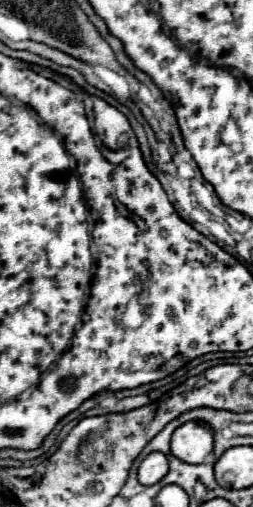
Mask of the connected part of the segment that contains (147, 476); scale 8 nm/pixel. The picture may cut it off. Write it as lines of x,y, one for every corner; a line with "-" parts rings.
162,452
148,454
138,468
138,480
146,486
158,484
166,474
168,474
168,458

